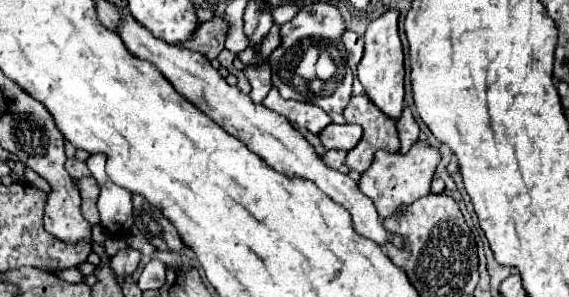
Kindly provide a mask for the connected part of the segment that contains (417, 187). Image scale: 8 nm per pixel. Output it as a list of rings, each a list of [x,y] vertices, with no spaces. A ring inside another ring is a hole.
[[[416,142],[408,154],[400,154],[400,152],[388,154],[384,150],[378,150],[374,154],[370,168],[362,174],[358,188],[364,196],[368,196],[374,202],[380,218],[384,220],[390,218],[392,214],[402,212],[404,206],[410,206],[418,198],[430,194],[430,182],[438,162],[440,162],[440,152],[426,142]]]

